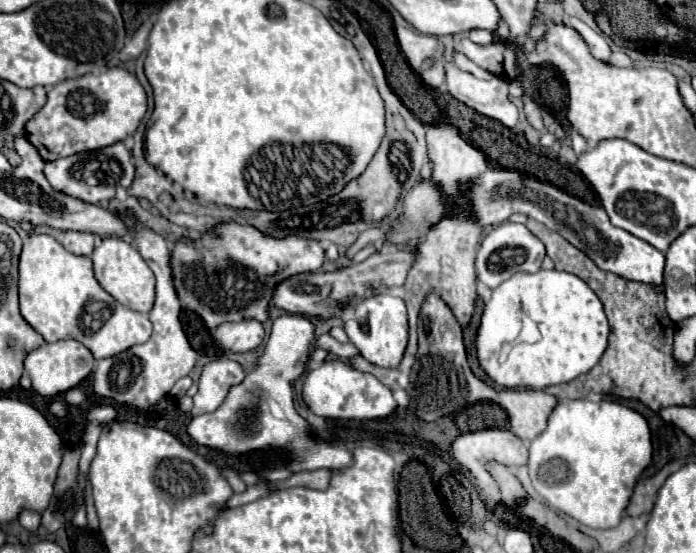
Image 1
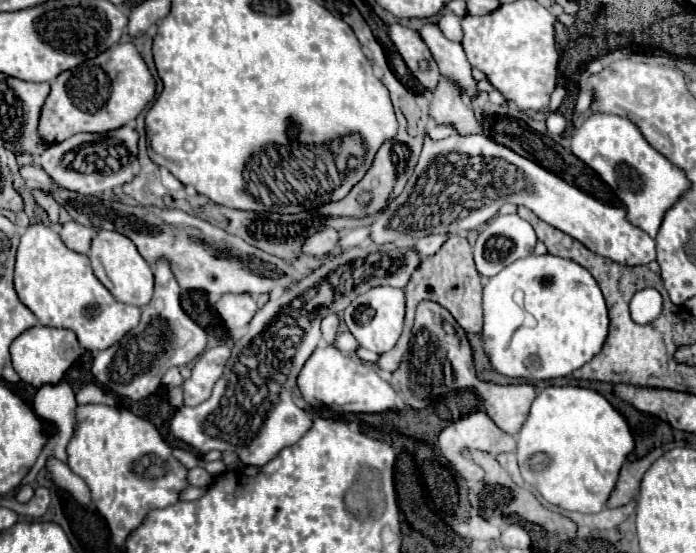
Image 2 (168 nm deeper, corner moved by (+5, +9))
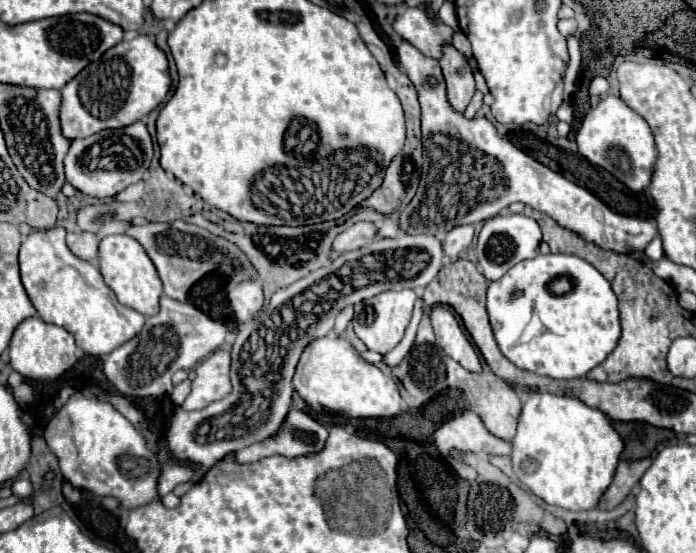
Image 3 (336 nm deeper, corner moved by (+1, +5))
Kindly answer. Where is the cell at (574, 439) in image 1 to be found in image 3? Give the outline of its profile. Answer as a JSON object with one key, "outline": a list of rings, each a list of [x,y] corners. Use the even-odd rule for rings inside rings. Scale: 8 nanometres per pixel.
{"outline":[[[546,391],[532,393],[522,407],[518,419],[518,431],[512,441],[512,463],[518,479],[548,505],[556,505],[568,511],[588,511],[598,509],[600,497],[610,487],[620,453],[624,451],[624,441],[612,427],[610,419],[596,407],[588,407],[584,401],[572,395],[554,395]]]}

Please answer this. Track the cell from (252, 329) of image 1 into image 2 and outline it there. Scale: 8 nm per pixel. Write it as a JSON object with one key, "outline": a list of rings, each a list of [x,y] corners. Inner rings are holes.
{"outline":[[[224,293],[216,303],[216,311],[226,321],[228,329],[244,329],[258,307],[250,293]]]}

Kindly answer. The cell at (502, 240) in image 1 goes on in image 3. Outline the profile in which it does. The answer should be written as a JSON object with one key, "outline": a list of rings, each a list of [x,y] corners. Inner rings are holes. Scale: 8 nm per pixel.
{"outline":[[[522,213],[496,215],[496,217],[488,219],[478,235],[478,245],[476,245],[476,257],[478,257],[478,265],[482,269],[482,275],[488,281],[498,281],[508,269],[512,269],[520,261],[534,259],[538,255],[540,241],[542,241],[542,233],[540,233],[538,223]]]}

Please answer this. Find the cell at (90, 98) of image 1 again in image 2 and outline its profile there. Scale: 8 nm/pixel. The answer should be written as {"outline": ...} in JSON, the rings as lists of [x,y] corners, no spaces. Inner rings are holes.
{"outline":[[[116,43],[110,51],[100,53],[96,59],[84,61],[82,65],[74,67],[74,71],[64,71],[50,85],[52,85],[52,91],[42,107],[42,119],[40,119],[40,127],[38,127],[48,145],[60,143],[60,141],[64,141],[76,133],[84,133],[84,131],[106,133],[106,131],[118,129],[122,125],[128,125],[142,113],[142,109],[156,95],[156,79],[152,77],[148,65],[144,63],[144,59],[138,53],[134,43]]]}

